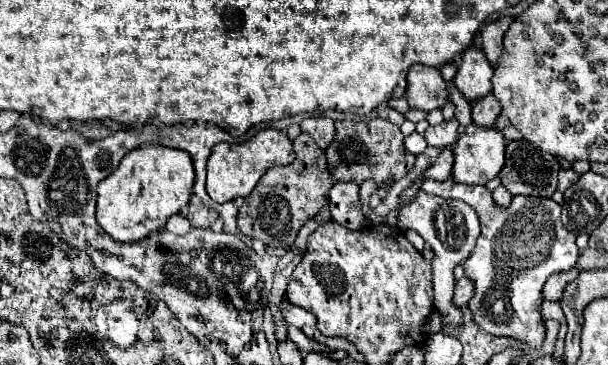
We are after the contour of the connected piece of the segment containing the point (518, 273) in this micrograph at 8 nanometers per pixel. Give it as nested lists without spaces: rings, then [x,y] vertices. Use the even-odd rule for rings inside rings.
[[[448,177],[444,181],[436,181],[436,179],[426,179],[422,183],[422,191],[430,193],[430,195],[438,195],[438,197],[452,197],[452,199],[462,199],[468,205],[472,205],[480,217],[482,223],[482,233],[478,237],[476,249],[472,251],[472,255],[464,261],[464,271],[466,275],[476,283],[476,297],[472,297],[470,301],[470,309],[474,313],[474,321],[478,323],[480,329],[486,329],[488,333],[494,335],[506,335],[506,337],[514,337],[526,345],[530,345],[532,349],[538,349],[546,337],[546,327],[544,327],[544,317],[540,313],[542,307],[542,287],[546,283],[546,279],[554,273],[562,273],[562,271],[570,271],[576,261],[578,261],[578,247],[576,247],[576,235],[570,233],[562,221],[560,221],[560,205],[552,199],[544,199],[544,197],[526,197],[526,195],[516,195],[510,203],[510,207],[506,209],[498,209],[492,201],[492,193],[482,187],[470,187],[470,185],[462,185],[458,181],[454,181],[454,177]]]

